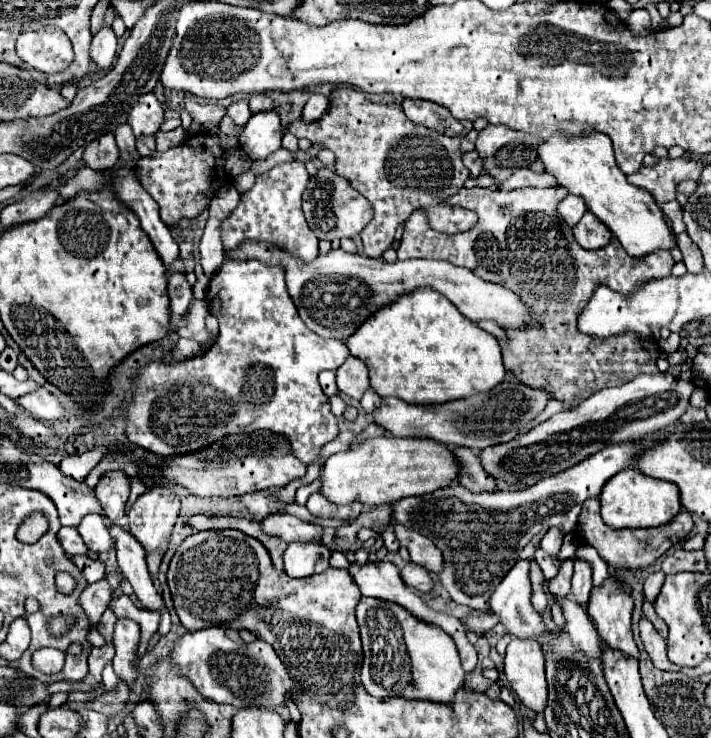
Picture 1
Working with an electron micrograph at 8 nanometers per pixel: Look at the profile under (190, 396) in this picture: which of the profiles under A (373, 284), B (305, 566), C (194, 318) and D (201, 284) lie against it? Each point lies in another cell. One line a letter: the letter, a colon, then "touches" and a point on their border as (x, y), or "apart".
A: touches (289, 295)
B: apart
C: touches (215, 342)
D: touches (207, 289)

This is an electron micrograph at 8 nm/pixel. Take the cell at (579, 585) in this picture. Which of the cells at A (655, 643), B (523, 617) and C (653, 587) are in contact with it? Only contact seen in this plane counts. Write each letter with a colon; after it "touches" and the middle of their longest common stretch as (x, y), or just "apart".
A: apart
B: apart
C: apart

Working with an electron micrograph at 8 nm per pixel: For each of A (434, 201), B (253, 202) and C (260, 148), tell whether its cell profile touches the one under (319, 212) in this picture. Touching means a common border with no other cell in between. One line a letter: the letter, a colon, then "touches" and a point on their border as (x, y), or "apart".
A: touches (361, 195)
B: touches (303, 212)
C: apart

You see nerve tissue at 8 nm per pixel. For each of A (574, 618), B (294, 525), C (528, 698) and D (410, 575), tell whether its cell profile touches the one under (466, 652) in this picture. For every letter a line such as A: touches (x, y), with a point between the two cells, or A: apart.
A: apart
B: apart
C: apart
D: touches (405, 582)

